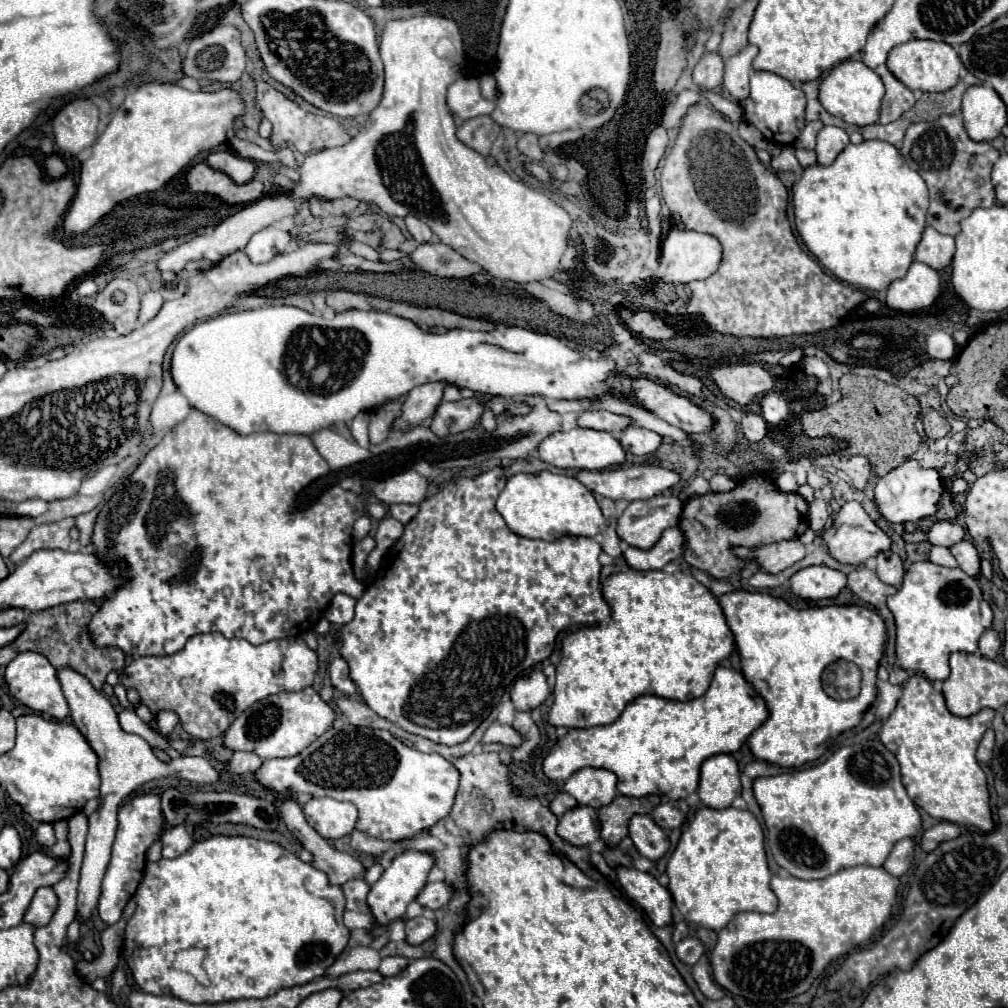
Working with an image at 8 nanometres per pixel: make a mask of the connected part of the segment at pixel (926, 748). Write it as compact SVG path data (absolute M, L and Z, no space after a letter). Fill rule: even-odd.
M918 674L902 686L898 706L884 722L880 740L900 762L902 784L908 796L932 818L954 824L970 824L984 832L994 828L986 774L976 760L978 742L990 726L994 714L996 712L992 708L984 708L968 718L950 714L942 692L936 692L932 682Z

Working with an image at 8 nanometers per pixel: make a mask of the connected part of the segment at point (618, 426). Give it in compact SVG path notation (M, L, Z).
M594 410L594 412L582 412L576 420L576 424L580 428L592 428L592 430L604 430L610 432L612 436L618 436L628 424L630 420L626 416L618 416L612 412L604 412L604 410Z

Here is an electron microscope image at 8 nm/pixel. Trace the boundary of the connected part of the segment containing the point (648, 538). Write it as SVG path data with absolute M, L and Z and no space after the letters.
M654 496L630 502L618 518L618 536L630 546L652 548L666 528L678 526L682 502L678 496Z

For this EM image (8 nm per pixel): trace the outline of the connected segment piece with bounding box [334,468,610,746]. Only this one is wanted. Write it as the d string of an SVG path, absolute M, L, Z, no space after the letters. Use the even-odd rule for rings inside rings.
M492 468L488 472L482 472L476 478L458 478L450 484L446 484L438 494L426 498L420 504L418 514L404 526L404 534L398 538L398 542L384 554L382 564L378 572L374 574L372 582L366 586L362 598L356 602L356 614L352 622L344 624L336 636L334 646L338 648L340 656L348 662L350 678L356 684L358 692L362 694L364 702L382 718L398 724L406 732L430 738L444 746L462 744L470 738L470 734L482 724L492 708L500 702L502 694L510 690L510 686L516 682L516 678L522 676L524 670L532 668L538 662L544 662L556 644L556 636L568 628L570 624L606 624L610 620L610 607L600 592L600 562L598 556L602 552L602 546L586 536L562 536L554 542L544 540L530 540L524 536L514 534L504 518L496 512L496 498L506 486L506 476L502 468Z

